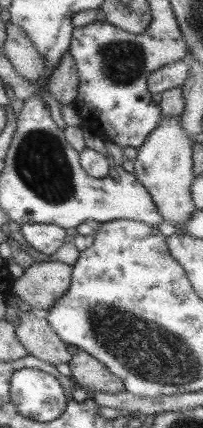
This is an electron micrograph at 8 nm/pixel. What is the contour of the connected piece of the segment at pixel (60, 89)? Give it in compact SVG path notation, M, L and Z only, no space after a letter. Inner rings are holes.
M68 50L63 53L59 65L53 70L46 89L60 102L61 107L63 104L73 103L78 95L79 77L73 55Z

